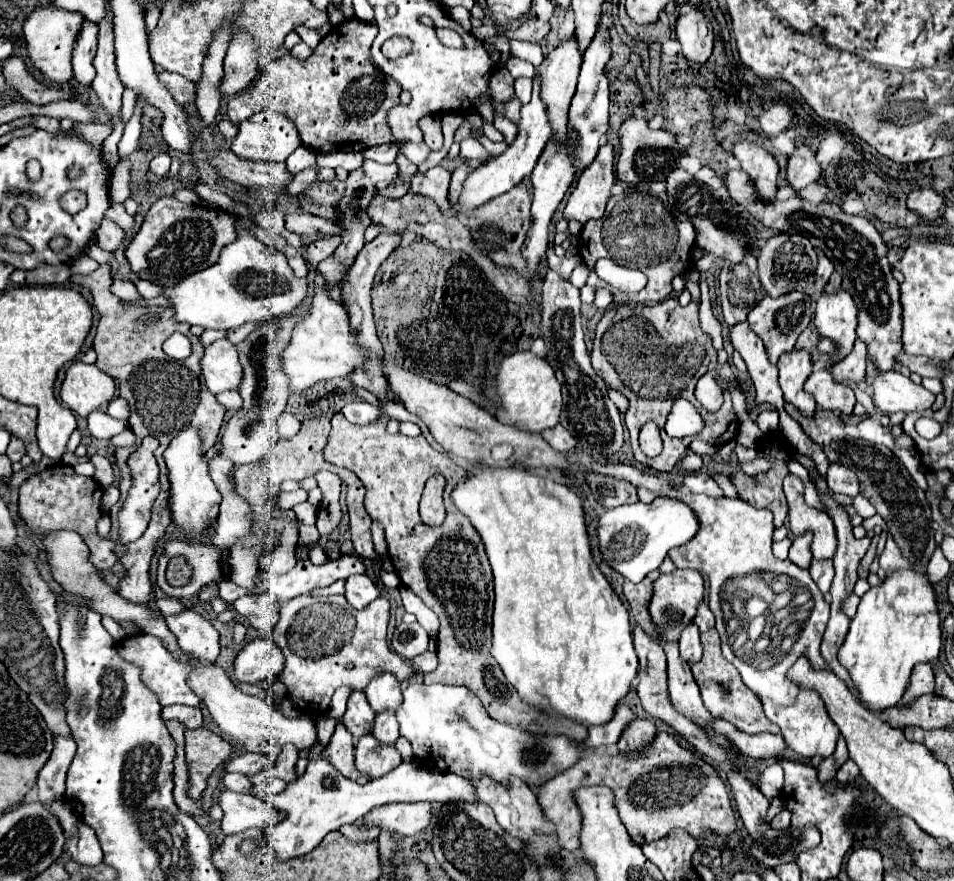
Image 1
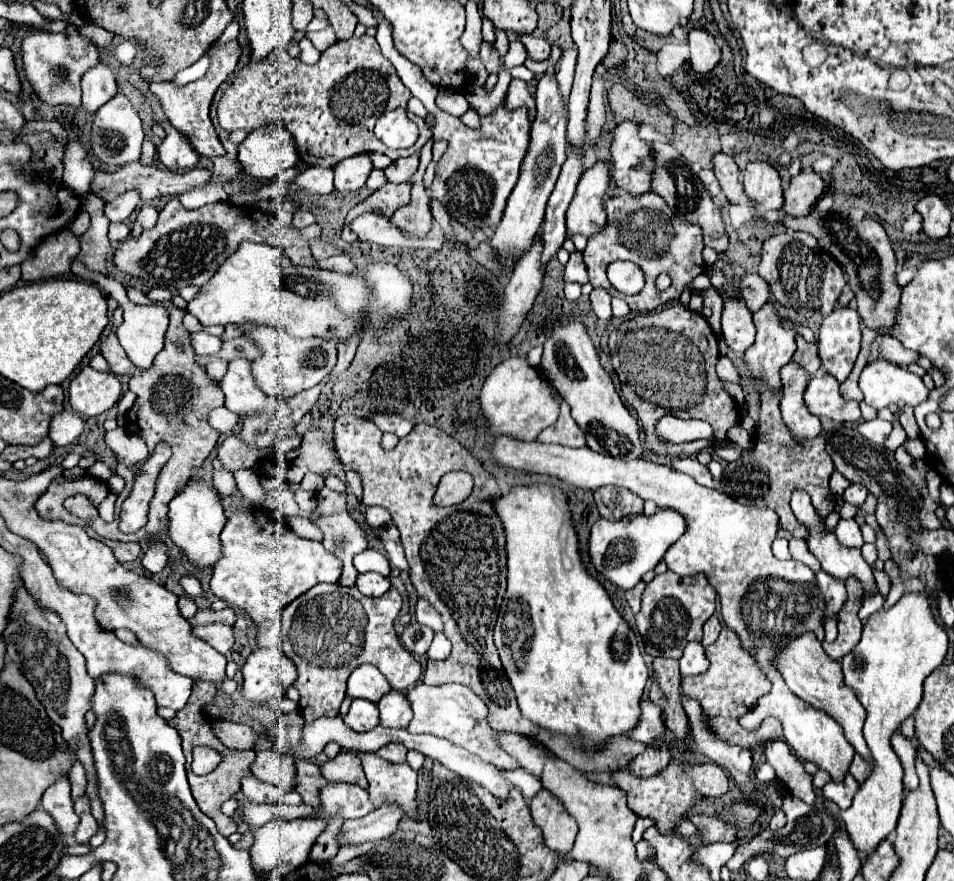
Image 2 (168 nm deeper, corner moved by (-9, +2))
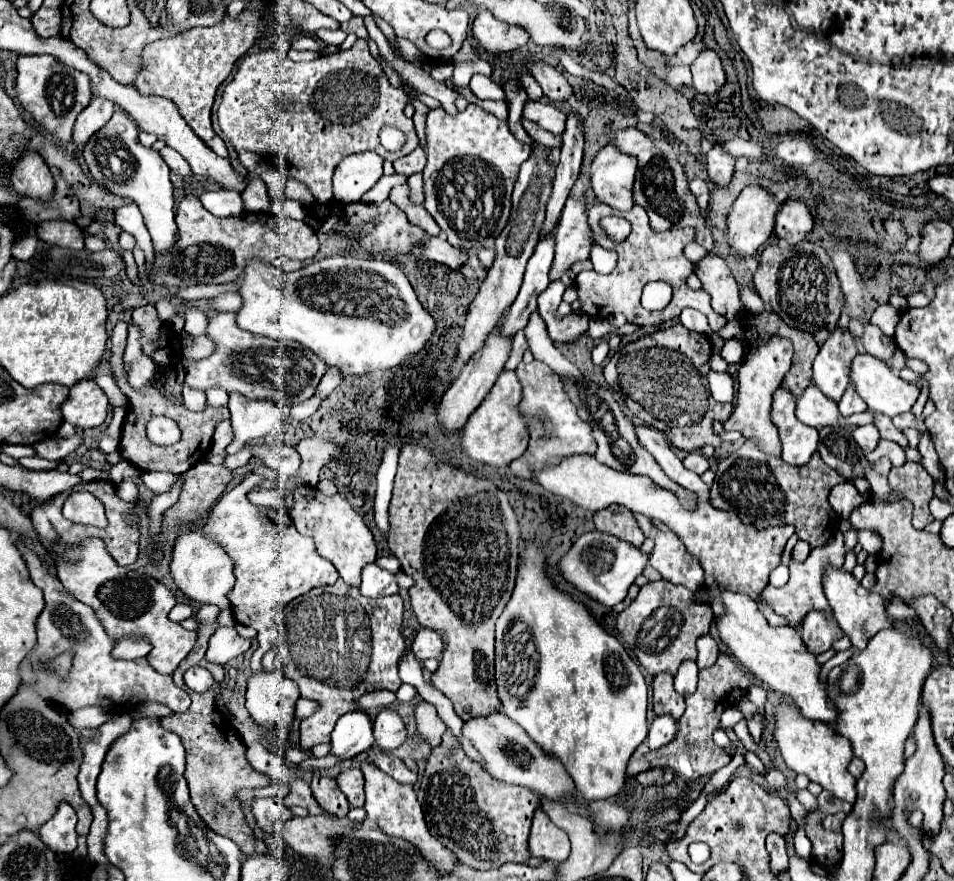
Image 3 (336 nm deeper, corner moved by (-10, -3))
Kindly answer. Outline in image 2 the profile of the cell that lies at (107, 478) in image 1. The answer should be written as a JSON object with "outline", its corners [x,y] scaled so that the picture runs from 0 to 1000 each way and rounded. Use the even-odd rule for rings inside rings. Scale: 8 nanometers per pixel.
{"outline":[[[102,522],[102,524],[100,524],[93,533],[91,533],[91,538],[93,538],[93,540],[97,540],[97,543],[104,543],[104,545],[108,545],[108,547],[110,547],[110,545],[112,545],[118,536],[114,533],[114,529],[112,529],[110,524]]]}

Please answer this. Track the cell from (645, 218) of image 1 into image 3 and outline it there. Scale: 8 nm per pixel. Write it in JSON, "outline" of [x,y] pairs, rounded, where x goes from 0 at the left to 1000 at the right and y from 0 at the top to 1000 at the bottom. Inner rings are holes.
{"outline":[[[629,230],[629,233],[625,233],[625,235],[621,235],[616,240],[616,251],[618,251],[618,258],[623,262],[623,269],[625,269],[627,278],[648,287],[648,301],[646,301],[646,305],[639,312],[629,312],[629,310],[625,310],[621,305],[621,308],[612,308],[612,310],[608,310],[604,314],[606,339],[610,342],[610,353],[616,360],[631,362],[631,360],[639,360],[644,355],[654,355],[658,367],[690,371],[696,364],[709,362],[717,348],[725,348],[730,353],[736,353],[742,360],[746,378],[753,378],[755,373],[759,373],[761,362],[757,358],[748,355],[748,351],[744,348],[744,335],[740,335],[738,330],[723,328],[719,323],[719,317],[727,310],[727,301],[717,289],[717,280],[721,276],[730,274],[730,262],[725,258],[700,260],[700,262],[694,262],[694,264],[686,264],[681,260],[679,244],[677,244],[677,240],[673,235],[665,233],[660,240],[650,242],[650,240],[644,240],[639,233],[633,233],[633,230]],[[635,244],[648,244],[648,246],[654,246],[654,249],[658,249],[662,253],[662,262],[660,262],[660,267],[654,274],[642,274],[633,264],[633,260],[629,258],[629,249],[635,246]],[[679,319],[698,319],[704,326],[704,330],[706,330],[704,342],[694,353],[677,353],[671,346],[671,333],[673,333],[673,326]]]}

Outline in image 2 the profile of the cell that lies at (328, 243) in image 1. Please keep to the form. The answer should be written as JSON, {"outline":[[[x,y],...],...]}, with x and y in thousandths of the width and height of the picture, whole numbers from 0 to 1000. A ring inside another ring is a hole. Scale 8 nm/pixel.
{"outline":[[[429,207],[425,209],[404,209],[399,216],[395,216],[393,220],[389,220],[387,225],[383,225],[381,229],[370,235],[364,243],[362,254],[360,258],[360,272],[362,275],[372,275],[374,272],[374,266],[368,263],[367,253],[374,245],[396,238],[399,241],[399,245],[404,247],[410,247],[412,241],[418,236],[418,234],[425,234],[429,229],[431,220],[429,220]]]}

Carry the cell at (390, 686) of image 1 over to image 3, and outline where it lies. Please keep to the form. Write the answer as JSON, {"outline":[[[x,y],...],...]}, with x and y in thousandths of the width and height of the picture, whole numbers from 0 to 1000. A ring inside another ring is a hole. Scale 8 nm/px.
{"outline":[[[403,802],[392,816],[392,839],[394,846],[398,846],[403,852],[413,852],[419,848],[426,841],[426,825],[421,814],[415,807]]]}

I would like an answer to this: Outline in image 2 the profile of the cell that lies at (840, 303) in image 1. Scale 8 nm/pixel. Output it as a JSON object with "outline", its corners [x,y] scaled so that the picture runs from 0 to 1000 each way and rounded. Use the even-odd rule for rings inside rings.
{"outline":[[[877,347],[869,359],[863,361],[858,372],[858,406],[865,422],[869,422],[877,434],[886,434],[903,390],[900,356],[892,347]]]}

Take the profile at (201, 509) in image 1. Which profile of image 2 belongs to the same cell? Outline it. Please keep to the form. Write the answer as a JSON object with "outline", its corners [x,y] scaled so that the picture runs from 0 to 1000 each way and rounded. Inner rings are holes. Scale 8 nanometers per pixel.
{"outline":[[[198,547],[179,570],[177,570],[177,611],[183,620],[192,624],[196,636],[206,645],[223,645],[232,633],[230,606],[236,597],[236,581],[227,558],[215,547]]]}

